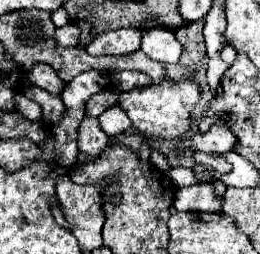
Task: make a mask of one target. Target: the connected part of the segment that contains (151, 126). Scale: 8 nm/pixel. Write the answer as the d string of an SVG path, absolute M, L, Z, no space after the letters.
M166 78L160 86L152 84L148 88L138 88L130 92L122 92L118 98L118 106L128 114L132 120L132 126L152 138L180 138L186 136L190 124L192 124L192 108L200 102L200 86L194 80L182 80L174 82Z

